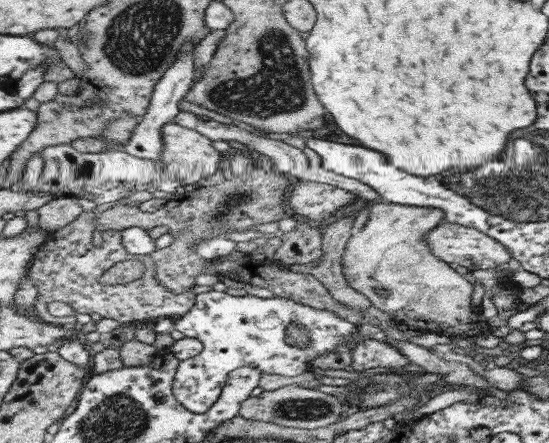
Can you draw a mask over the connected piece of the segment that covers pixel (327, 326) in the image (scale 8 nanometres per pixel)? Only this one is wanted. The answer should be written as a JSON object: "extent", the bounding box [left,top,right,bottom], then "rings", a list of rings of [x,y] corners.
{"extent":[174,289,358,414],"rings":[[[215,289],[196,295],[194,307],[186,315],[175,319],[174,327],[184,336],[199,339],[204,344],[202,353],[182,362],[176,372],[174,383],[176,399],[188,411],[196,414],[208,412],[216,401],[220,401],[220,393],[224,391],[224,383],[228,383],[228,375],[232,375],[232,371],[240,371],[240,367],[257,367],[263,373],[296,377],[314,367],[313,362],[319,355],[336,351],[341,343],[345,343],[358,333],[355,323],[329,309],[310,307],[295,299],[284,297],[262,298],[249,294],[236,296]]]}

